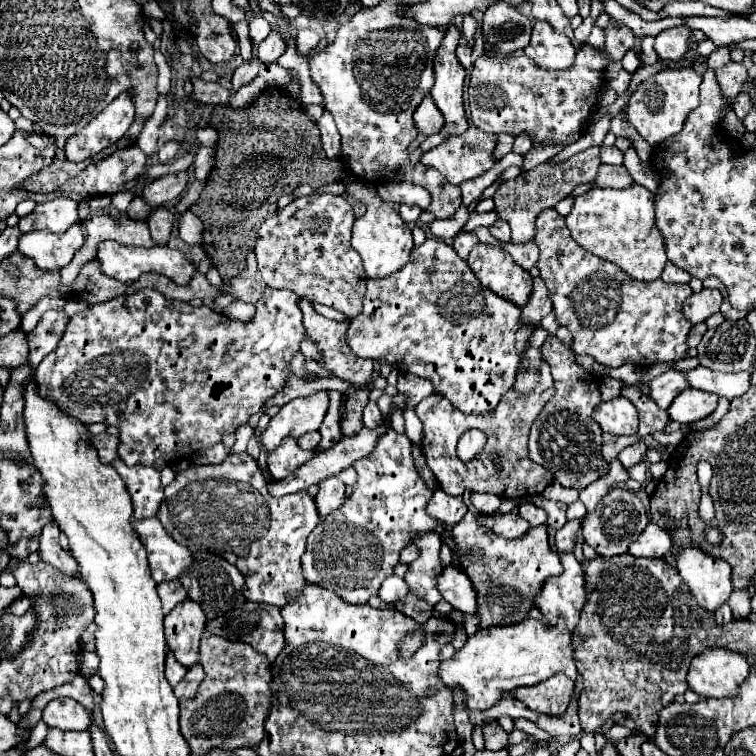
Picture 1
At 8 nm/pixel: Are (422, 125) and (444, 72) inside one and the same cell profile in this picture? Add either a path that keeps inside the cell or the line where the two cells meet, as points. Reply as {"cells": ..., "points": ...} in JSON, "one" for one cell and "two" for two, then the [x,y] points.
{"cells":"two","points":[[430,94],[435,105],[437,105],[445,118],[440,132]]}

